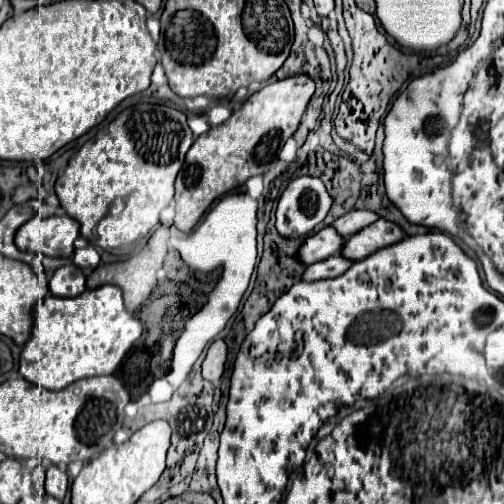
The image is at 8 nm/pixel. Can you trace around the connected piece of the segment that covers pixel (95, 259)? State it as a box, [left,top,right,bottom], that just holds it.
[73,246,99,272]

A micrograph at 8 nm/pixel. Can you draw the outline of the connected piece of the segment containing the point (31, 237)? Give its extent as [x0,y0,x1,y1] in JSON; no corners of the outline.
[15,214,79,258]

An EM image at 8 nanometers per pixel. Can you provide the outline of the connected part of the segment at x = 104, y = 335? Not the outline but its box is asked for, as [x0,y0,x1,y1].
[19,284,143,390]

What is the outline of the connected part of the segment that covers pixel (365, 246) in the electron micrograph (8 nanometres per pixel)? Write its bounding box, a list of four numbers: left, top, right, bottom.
[341,220,407,260]

